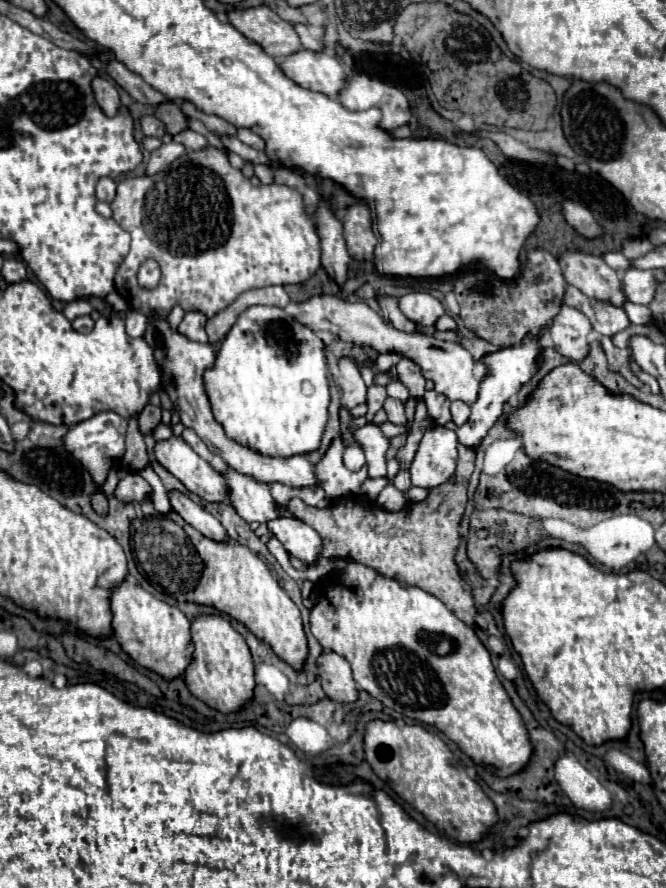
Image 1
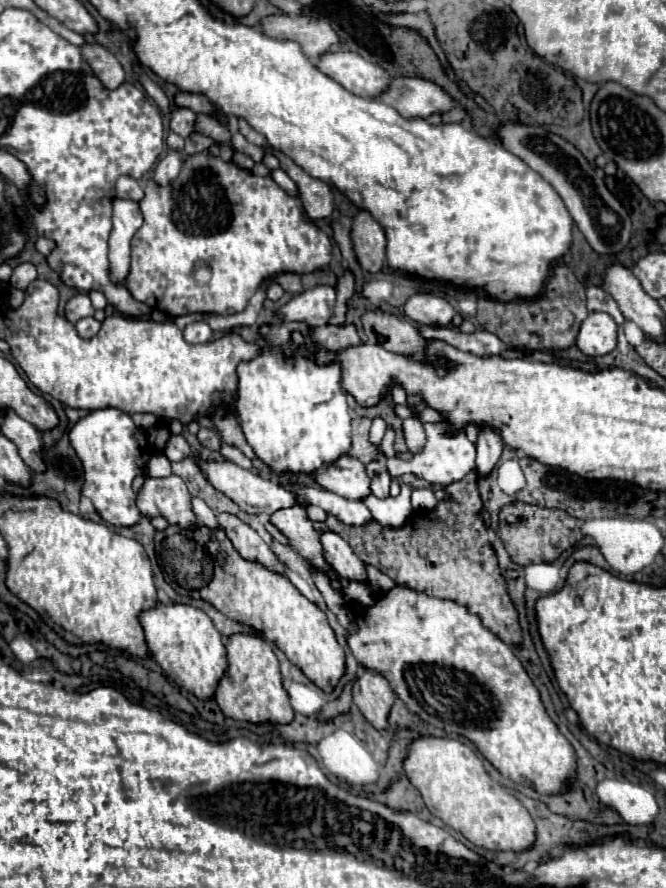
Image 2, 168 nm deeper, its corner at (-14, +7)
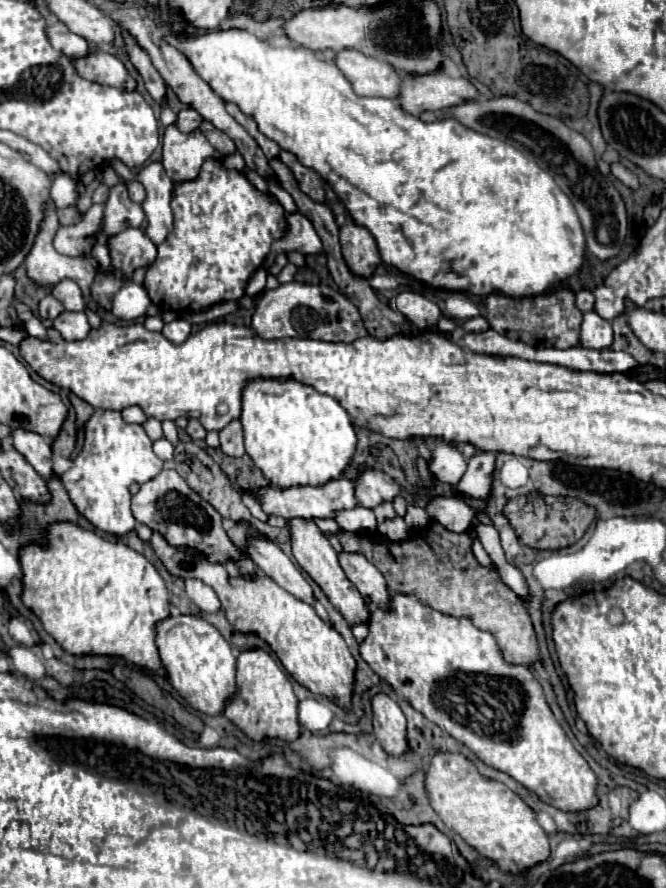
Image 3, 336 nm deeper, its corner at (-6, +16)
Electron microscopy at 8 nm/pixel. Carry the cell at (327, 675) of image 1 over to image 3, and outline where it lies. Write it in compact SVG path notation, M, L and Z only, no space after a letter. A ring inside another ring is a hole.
M378 694L372 700L374 708L374 736L378 738L380 746L390 756L402 756L408 752L408 738L406 738L406 716L402 714L400 706L390 700L386 694Z

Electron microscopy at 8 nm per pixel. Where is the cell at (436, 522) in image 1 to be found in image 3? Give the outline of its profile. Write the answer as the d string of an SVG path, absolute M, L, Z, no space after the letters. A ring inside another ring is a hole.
M434 522L432 528L416 530L410 540L400 544L380 540L374 534L348 532L338 532L338 540L346 552L364 554L366 560L370 560L382 576L386 576L392 592L416 596L422 604L432 606L442 614L470 618L476 628L490 632L496 638L506 662L532 666L540 660L536 632L524 602L500 580L498 572L478 564L472 554L470 534L454 534ZM430 550L436 556L430 556Z

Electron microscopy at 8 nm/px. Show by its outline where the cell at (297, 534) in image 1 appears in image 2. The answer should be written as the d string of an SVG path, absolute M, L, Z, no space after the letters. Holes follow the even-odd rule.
M334 531L320 533L320 543L324 549L326 561L348 581L366 581L364 563L352 553L350 545Z

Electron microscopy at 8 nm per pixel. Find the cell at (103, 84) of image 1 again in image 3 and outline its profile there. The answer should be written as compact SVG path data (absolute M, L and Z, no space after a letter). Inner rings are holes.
M52 22L46 28L46 34L48 34L50 44L56 50L60 50L62 54L70 56L70 58L80 58L80 56L86 56L88 54L90 44L82 36L70 32L62 22Z

